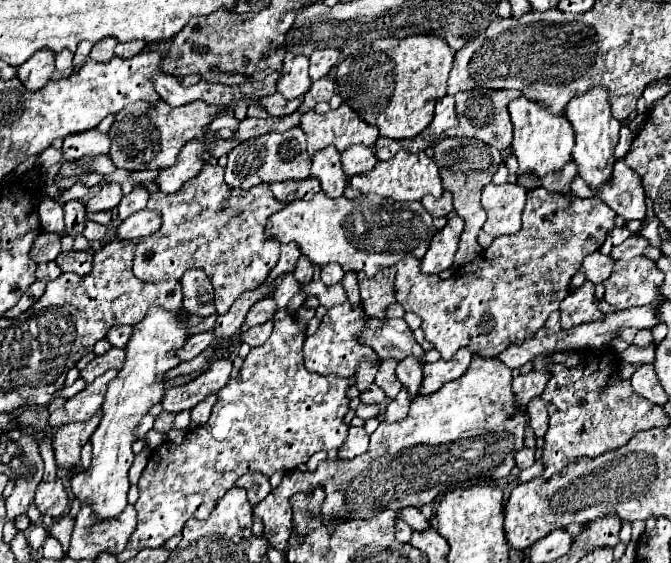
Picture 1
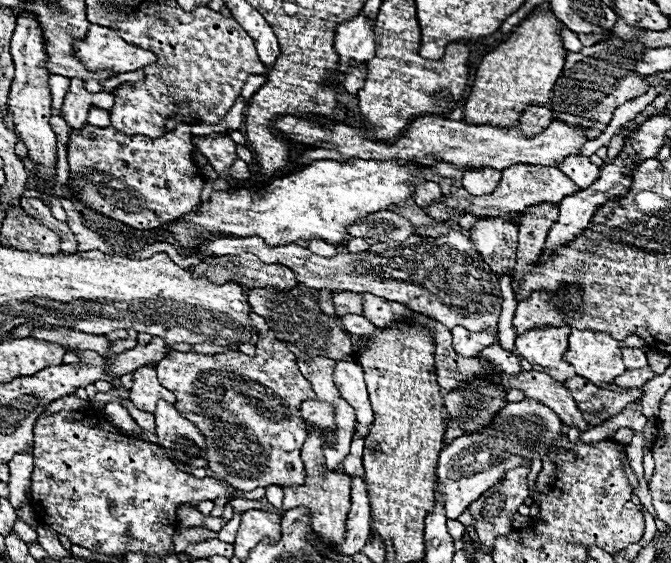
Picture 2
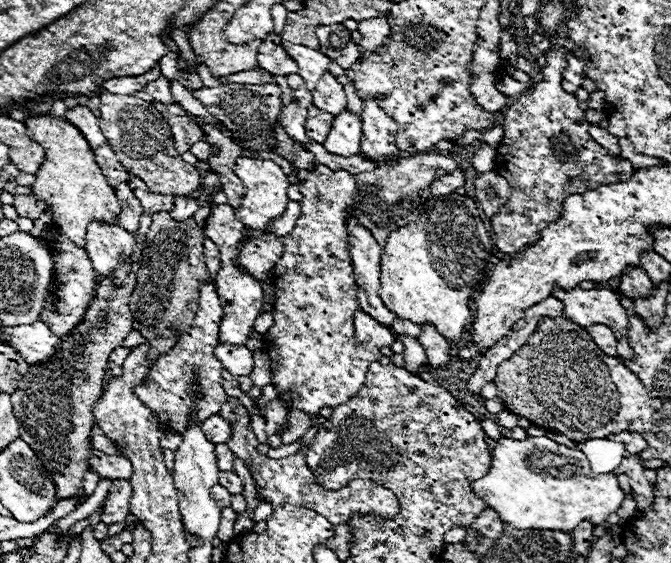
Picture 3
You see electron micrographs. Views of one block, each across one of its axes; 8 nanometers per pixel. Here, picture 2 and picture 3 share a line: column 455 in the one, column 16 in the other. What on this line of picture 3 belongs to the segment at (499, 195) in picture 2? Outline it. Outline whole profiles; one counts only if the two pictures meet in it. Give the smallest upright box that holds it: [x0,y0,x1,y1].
[14,194,44,220]

